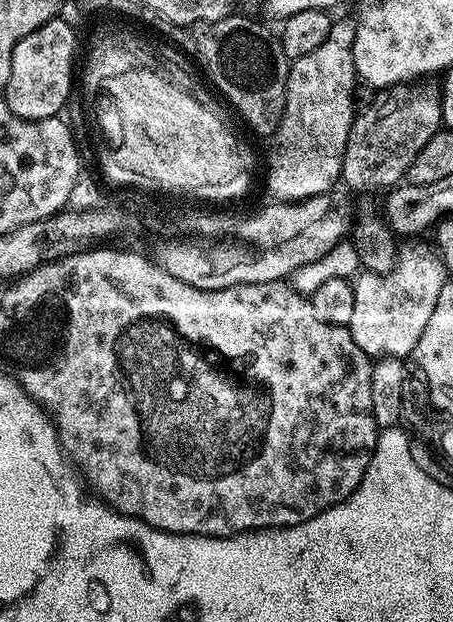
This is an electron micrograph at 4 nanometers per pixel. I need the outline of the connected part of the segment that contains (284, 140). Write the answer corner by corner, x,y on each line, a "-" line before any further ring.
340,18
334,19
331,34
321,45
315,46
311,54
292,61
288,65
285,78
285,109
281,124
271,137
273,145
269,148
269,169
265,172
265,184
274,201
296,202
330,191
333,183
341,180
341,159
351,134
355,115
353,108
353,87
359,84
359,77
353,61
355,27

